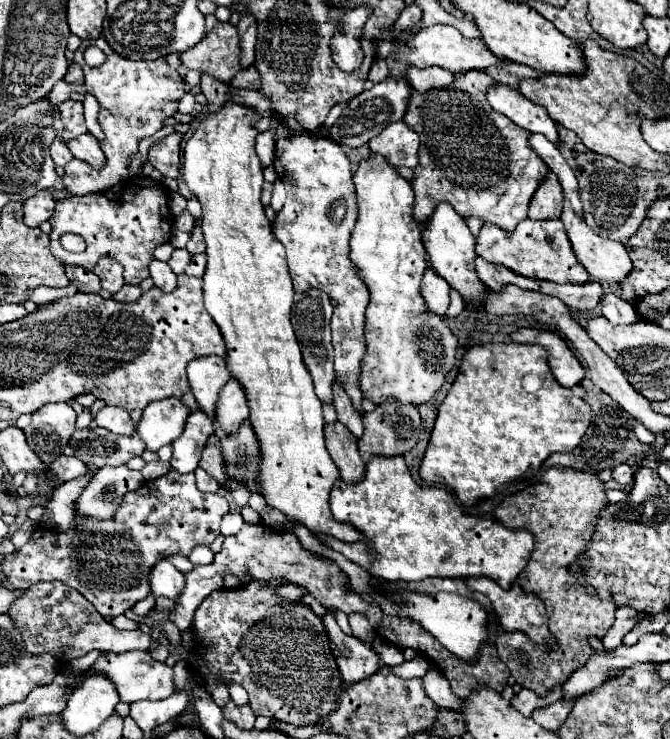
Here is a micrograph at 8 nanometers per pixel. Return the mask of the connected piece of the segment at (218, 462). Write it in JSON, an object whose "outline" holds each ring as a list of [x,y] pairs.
{"outline":[[[207,441],[205,449],[203,449],[203,459],[199,461],[199,467],[203,467],[211,477],[215,477],[219,485],[227,485],[229,475],[225,473],[223,453],[221,453],[221,447],[217,447],[213,441]]]}

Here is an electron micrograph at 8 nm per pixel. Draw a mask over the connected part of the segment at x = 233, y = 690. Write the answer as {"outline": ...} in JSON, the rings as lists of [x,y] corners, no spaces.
{"outline":[[[229,684],[228,686],[230,698],[236,705],[244,705],[249,703],[248,693],[239,684]]]}

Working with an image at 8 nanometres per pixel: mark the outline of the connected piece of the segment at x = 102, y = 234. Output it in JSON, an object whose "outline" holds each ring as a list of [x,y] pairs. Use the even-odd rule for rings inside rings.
{"outline":[[[137,179],[133,183],[133,187],[139,187],[137,193],[137,201],[109,201],[105,195],[87,195],[83,199],[61,199],[55,205],[55,211],[49,219],[53,231],[51,231],[51,251],[55,253],[55,257],[65,263],[65,265],[81,265],[87,269],[93,269],[95,263],[99,261],[101,255],[109,255],[113,257],[117,263],[123,265],[125,269],[125,283],[141,283],[145,279],[145,265],[149,265],[153,261],[153,249],[157,245],[163,245],[169,241],[171,237],[171,229],[173,229],[173,217],[169,213],[169,197],[167,193],[159,187],[159,185],[149,185],[143,187],[143,183],[155,183],[151,179]],[[63,233],[77,233],[85,239],[87,243],[87,251],[85,253],[69,253],[61,247],[59,237]]]}

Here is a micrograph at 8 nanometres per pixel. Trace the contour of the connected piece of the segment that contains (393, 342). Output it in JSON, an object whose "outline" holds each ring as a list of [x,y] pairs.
{"outline":[[[371,155],[367,161],[361,161],[355,177],[357,193],[357,223],[351,231],[351,263],[357,267],[361,281],[369,289],[369,305],[365,311],[365,345],[367,351],[361,359],[359,389],[365,399],[381,405],[385,401],[401,401],[411,405],[423,405],[433,399],[433,395],[443,387],[445,375],[455,365],[457,337],[447,327],[445,319],[437,313],[431,313],[421,297],[419,283],[421,275],[427,269],[427,253],[421,243],[421,229],[411,215],[413,191],[407,179],[403,179],[395,167],[387,165],[385,159]]]}

